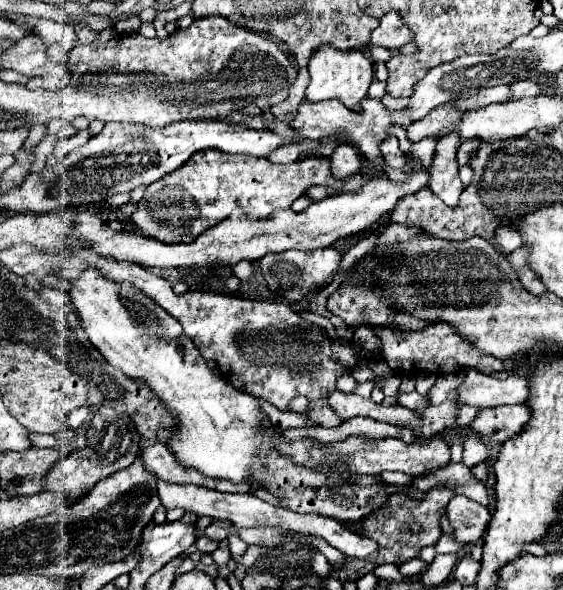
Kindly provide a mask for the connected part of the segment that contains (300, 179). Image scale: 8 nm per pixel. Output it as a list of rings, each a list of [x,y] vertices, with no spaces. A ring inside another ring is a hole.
[[[204,149],[186,161],[176,173],[156,181],[156,185],[148,185],[148,193],[144,193],[144,197],[138,201],[132,221],[144,237],[156,237],[158,241],[168,243],[184,243],[228,217],[236,203],[244,207],[244,213],[250,219],[268,219],[276,209],[288,209],[292,201],[304,195],[312,185],[330,185],[332,181],[334,179],[330,175],[326,157],[306,157],[304,161],[294,161],[290,165],[274,165],[262,157],[228,155],[216,149]],[[164,189],[176,189],[176,193],[180,193],[176,209],[184,209],[184,213],[192,209],[192,217],[160,217],[160,213],[156,213],[148,201],[152,201],[152,197],[160,197]]]

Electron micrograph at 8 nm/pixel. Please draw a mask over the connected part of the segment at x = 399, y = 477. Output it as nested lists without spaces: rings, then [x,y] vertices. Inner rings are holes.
[[[384,471],[377,475],[383,481],[386,481],[390,484],[398,484],[398,485],[408,485],[412,484],[412,476],[407,475],[402,472],[389,472]]]

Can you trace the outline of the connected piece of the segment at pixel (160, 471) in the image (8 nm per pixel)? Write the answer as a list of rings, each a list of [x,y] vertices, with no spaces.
[[[154,443],[154,445],[144,447],[142,461],[144,461],[144,469],[148,469],[150,473],[154,473],[158,479],[162,479],[166,483],[178,483],[178,485],[192,483],[192,485],[202,485],[202,487],[210,487],[216,491],[228,491],[228,493],[248,493],[250,491],[248,483],[234,485],[230,481],[210,479],[210,477],[204,477],[196,469],[186,469],[186,467],[178,465],[178,461],[174,459],[174,455],[170,453],[170,449],[164,443]]]

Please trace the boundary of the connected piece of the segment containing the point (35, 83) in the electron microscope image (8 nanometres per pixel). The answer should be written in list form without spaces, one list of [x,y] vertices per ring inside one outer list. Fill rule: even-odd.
[[[58,63],[50,73],[30,79],[26,83],[26,89],[38,89],[40,87],[40,89],[46,89],[46,91],[58,91],[64,85],[68,85],[68,79],[70,79],[70,73],[68,73],[66,63]]]

